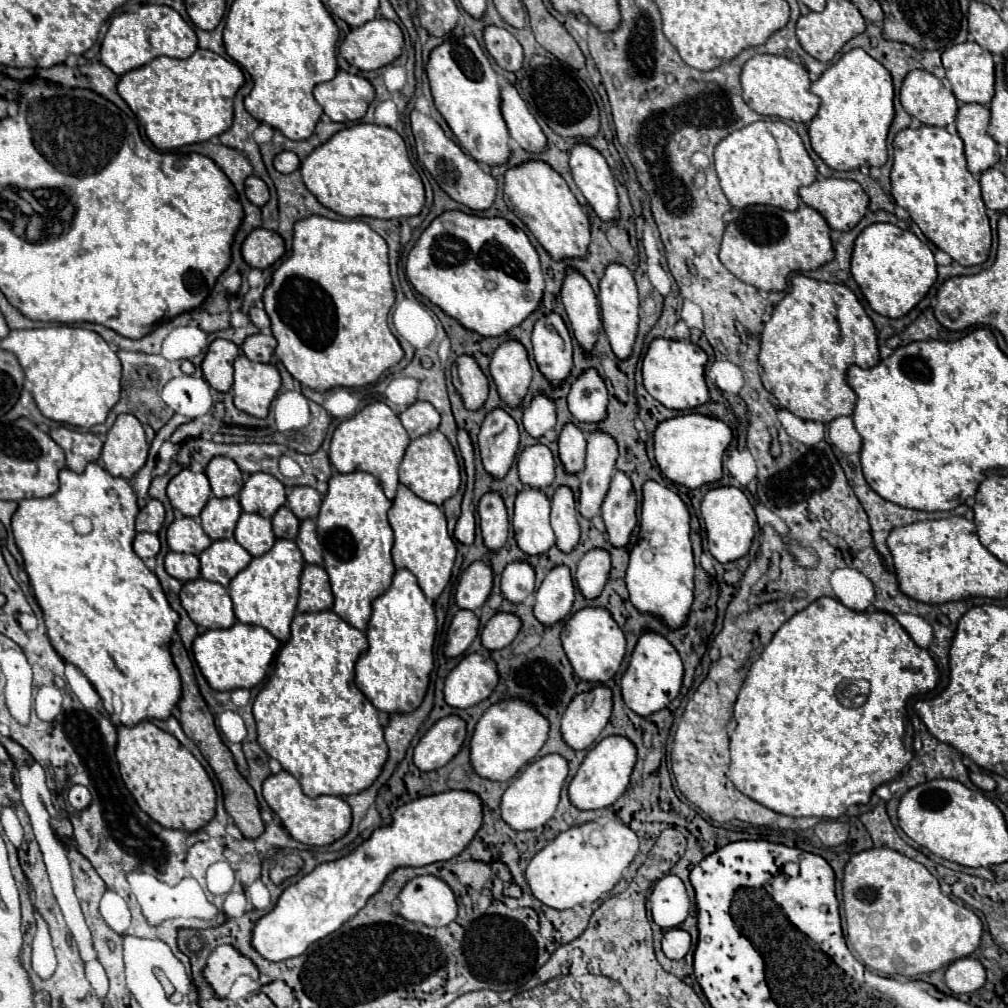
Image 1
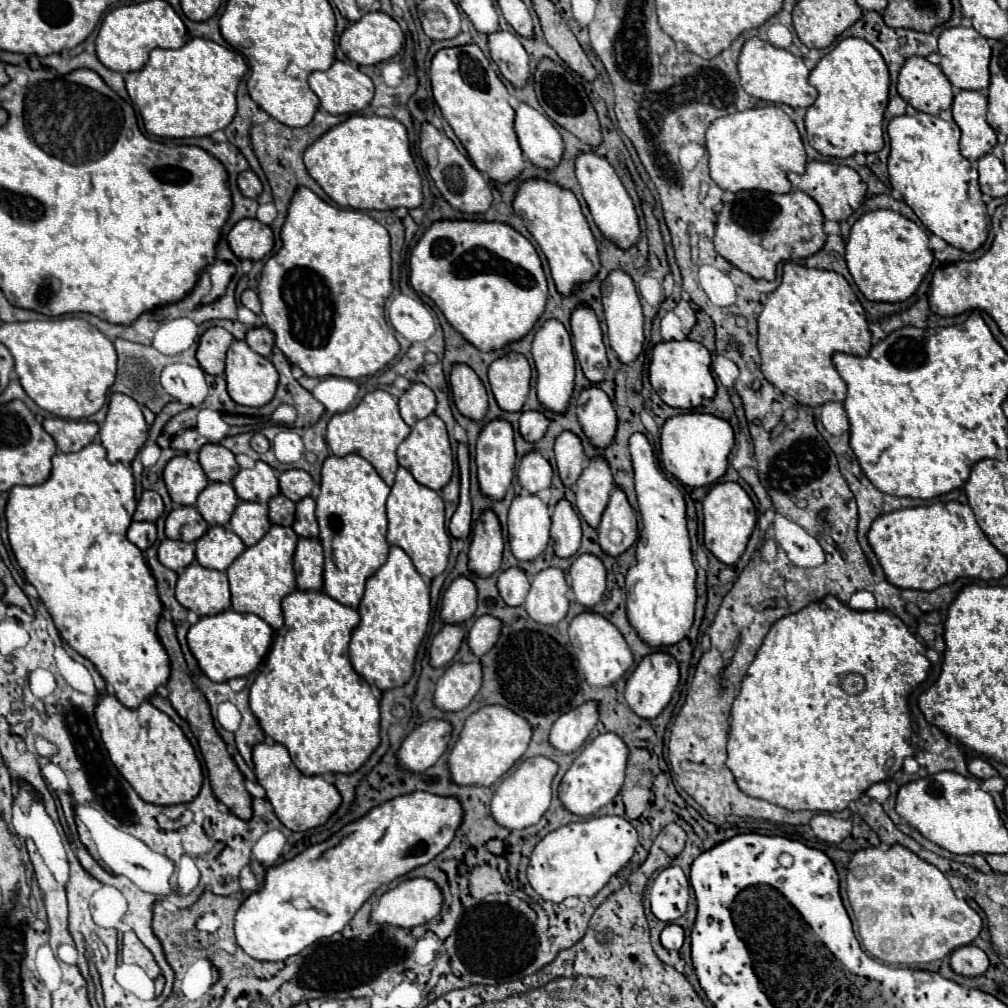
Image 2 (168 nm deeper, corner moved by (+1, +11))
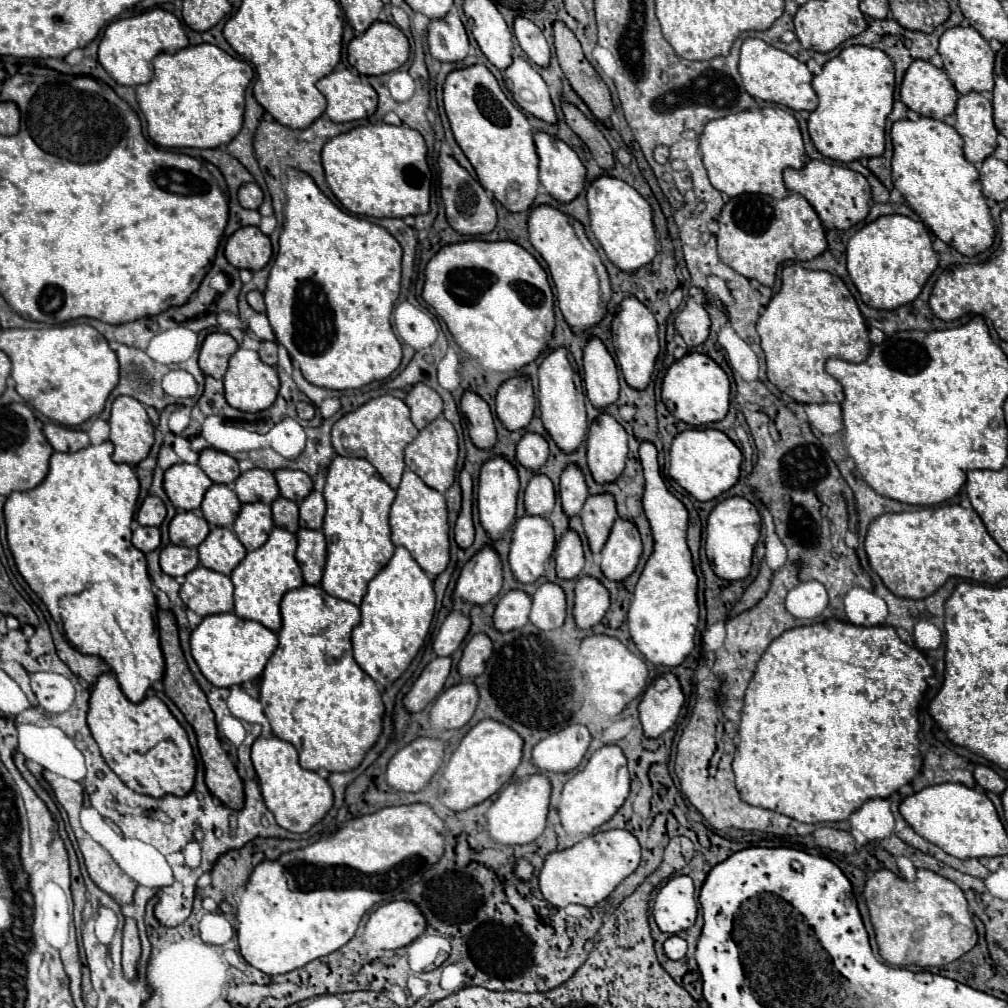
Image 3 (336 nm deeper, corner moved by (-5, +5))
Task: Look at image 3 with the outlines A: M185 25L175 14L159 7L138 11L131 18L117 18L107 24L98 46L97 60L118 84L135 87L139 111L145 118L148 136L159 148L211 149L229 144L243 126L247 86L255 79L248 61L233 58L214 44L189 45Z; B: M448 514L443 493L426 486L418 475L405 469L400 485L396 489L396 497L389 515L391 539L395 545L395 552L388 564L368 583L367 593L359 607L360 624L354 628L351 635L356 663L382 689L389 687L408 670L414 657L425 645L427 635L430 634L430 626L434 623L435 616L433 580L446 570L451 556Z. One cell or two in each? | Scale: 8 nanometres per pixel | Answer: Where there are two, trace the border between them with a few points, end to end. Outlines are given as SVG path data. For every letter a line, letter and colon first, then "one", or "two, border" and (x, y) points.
A: two, border (188, 46), (173, 53), (160, 52), (152, 60), (151, 78), (134, 86)
B: two, border (395, 547), (401, 545), (433, 579)

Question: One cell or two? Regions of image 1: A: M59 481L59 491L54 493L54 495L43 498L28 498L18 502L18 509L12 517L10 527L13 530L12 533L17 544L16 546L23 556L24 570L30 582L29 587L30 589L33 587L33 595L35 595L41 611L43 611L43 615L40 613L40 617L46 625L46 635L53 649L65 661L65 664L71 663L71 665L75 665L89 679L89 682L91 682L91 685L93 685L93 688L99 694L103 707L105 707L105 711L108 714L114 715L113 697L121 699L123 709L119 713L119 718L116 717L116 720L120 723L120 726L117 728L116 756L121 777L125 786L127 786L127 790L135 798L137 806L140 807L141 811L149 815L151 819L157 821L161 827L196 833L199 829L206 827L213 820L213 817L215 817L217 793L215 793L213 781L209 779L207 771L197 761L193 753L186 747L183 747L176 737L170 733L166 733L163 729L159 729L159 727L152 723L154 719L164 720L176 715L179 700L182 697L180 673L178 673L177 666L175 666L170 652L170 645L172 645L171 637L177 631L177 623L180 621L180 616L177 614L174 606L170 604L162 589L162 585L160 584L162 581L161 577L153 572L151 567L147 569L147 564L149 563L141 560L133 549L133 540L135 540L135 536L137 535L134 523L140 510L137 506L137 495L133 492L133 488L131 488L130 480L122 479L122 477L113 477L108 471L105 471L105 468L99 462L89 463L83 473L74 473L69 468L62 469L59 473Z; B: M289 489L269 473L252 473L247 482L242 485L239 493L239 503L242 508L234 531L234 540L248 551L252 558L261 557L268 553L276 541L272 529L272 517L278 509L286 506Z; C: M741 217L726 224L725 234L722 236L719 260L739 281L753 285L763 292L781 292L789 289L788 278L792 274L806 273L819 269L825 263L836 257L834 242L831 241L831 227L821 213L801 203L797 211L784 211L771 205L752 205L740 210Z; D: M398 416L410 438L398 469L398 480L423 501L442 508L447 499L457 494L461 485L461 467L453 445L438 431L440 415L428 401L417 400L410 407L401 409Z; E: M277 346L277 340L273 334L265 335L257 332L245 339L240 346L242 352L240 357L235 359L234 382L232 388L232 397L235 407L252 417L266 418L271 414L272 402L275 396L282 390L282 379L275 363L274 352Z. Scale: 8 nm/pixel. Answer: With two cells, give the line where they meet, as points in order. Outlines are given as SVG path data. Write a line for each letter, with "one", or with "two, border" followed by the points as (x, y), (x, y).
A: two, border (151, 720), (145, 719), (132, 726), (120, 726)
B: two, border (242, 511), (255, 512), (271, 520)
C: one
D: two, border (437, 429), (434, 428), (410, 440)
E: two, border (241, 354), (244, 354), (253, 361), (272, 362)

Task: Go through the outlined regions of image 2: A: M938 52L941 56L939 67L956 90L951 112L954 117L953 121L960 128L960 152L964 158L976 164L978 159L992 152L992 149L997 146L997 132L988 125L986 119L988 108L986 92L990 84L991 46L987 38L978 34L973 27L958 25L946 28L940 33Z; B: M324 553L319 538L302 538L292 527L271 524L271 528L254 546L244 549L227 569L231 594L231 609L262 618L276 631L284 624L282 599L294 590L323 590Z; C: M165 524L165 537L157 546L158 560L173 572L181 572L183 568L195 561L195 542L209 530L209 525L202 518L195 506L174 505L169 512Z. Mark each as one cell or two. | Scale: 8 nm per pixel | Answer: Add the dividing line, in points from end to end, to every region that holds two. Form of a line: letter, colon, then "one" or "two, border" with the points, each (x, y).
A: two, border (956, 90), (975, 89), (985, 93)
B: two, border (299, 537), (292, 556), (297, 589)
C: two, border (165, 537), (180, 539), (194, 543)

